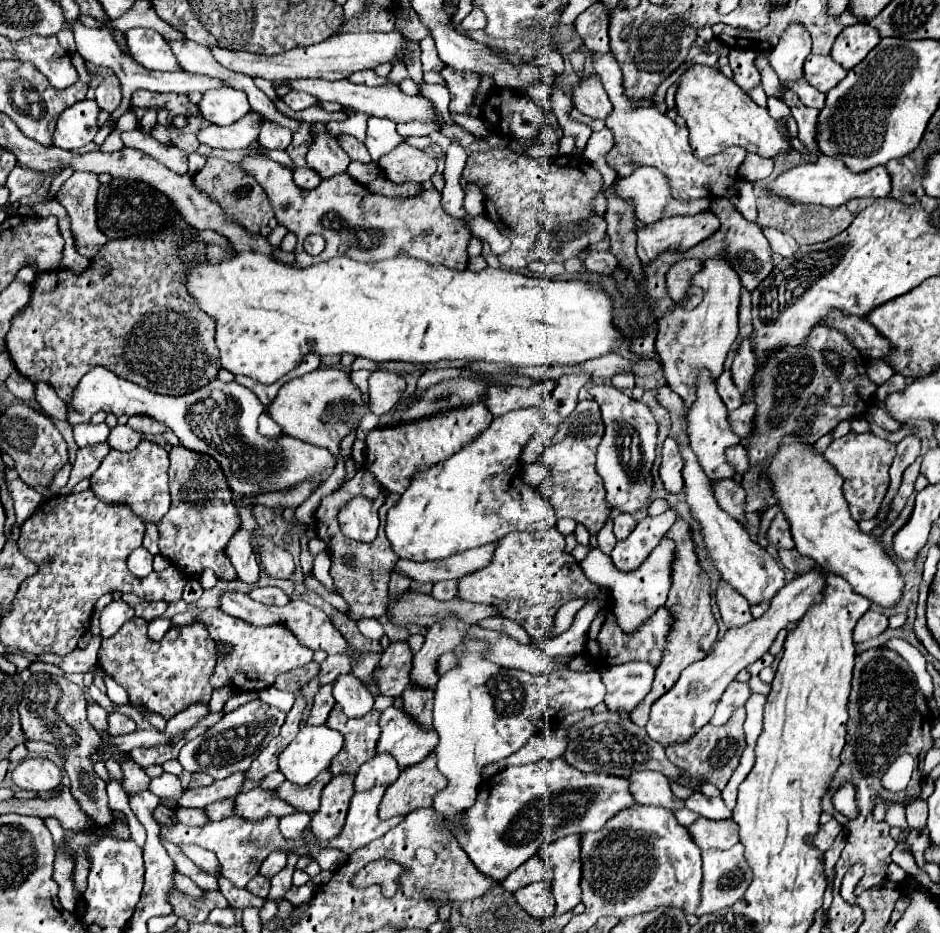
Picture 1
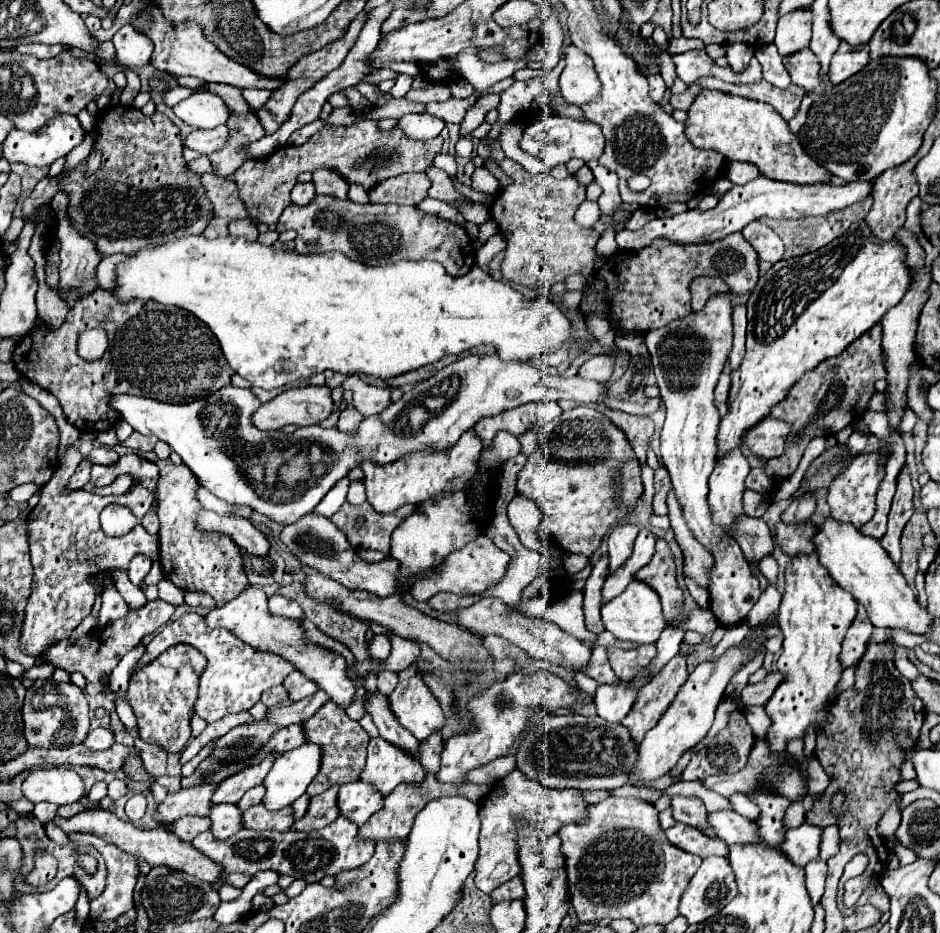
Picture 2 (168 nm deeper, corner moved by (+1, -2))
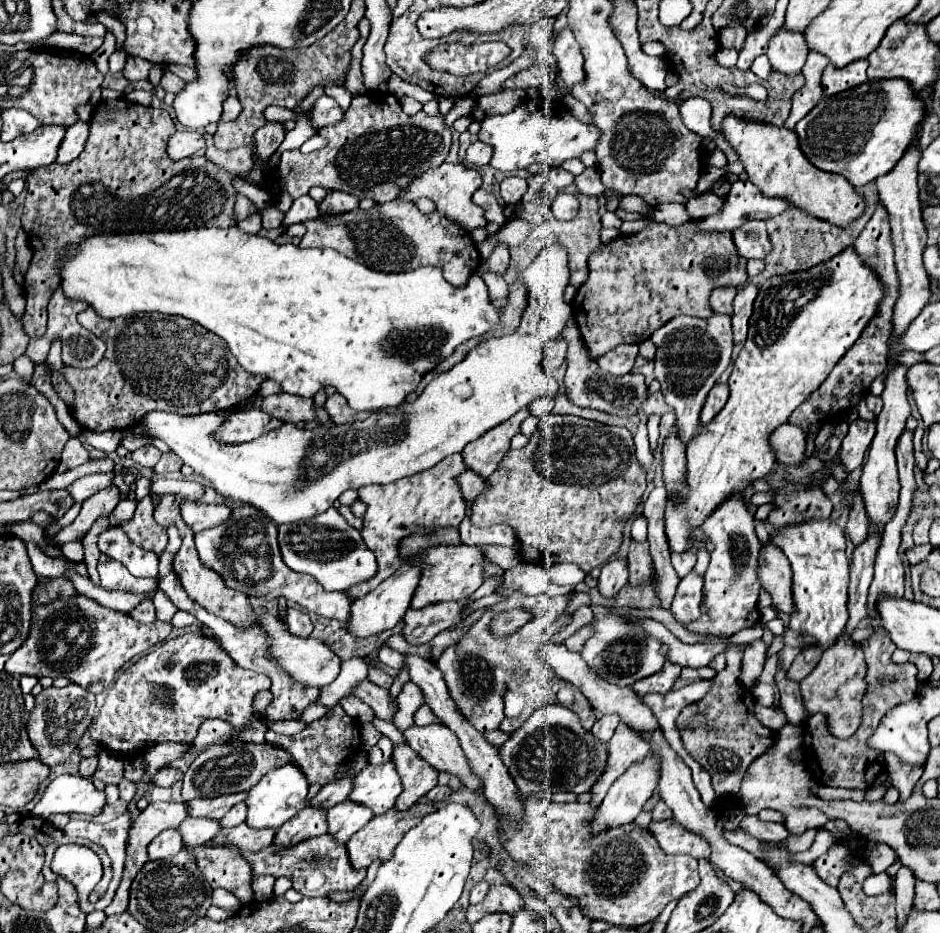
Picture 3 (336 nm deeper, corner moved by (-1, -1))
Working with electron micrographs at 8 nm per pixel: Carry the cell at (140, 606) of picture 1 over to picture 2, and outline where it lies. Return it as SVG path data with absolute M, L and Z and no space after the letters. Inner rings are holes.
M149 600L145 606L141 608L135 608L129 612L129 616L125 616L123 620L117 620L113 622L111 626L103 628L103 630L95 630L83 638L79 638L75 644L71 644L69 640L63 640L55 646L51 646L47 650L47 656L41 656L39 660L49 660L53 662L57 668L73 674L73 672L81 672L85 678L87 678L87 692L91 696L99 694L101 692L101 686L103 686L103 676L107 676L115 666L117 662L131 650L135 648L145 636L157 632L163 624L167 624L171 620L175 612L175 606L165 602L165 600Z

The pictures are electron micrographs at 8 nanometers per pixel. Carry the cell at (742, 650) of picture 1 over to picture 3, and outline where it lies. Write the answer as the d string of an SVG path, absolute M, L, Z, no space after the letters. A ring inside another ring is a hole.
M651 755L645 757L645 763L637 763L637 767L631 767L625 775L621 775L621 779L617 779L617 783L613 783L613 787L607 791L593 823L591 823L591 833L597 835L601 831L609 831L615 827L623 827L627 823L633 823L635 817L641 813L645 801L655 793L657 787L657 767L655 767L657 759L651 759Z

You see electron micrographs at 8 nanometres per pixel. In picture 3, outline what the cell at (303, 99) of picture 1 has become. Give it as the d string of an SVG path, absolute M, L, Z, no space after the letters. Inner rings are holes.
M327 95L319 97L315 101L315 107L311 111L311 121L317 125L317 127L325 127L325 125L335 125L339 121L345 119L345 111Z

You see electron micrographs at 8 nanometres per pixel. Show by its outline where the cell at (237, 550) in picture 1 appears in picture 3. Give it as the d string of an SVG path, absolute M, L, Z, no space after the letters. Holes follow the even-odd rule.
M269 613L259 617L259 627L263 627L267 631L267 635L269 635L273 657L299 683L307 683L311 687L325 687L325 685L315 685L315 683L327 683L329 685L339 675L341 659L337 659L337 655L333 655L333 651L329 647L325 647L325 643L321 643L319 639L313 639L313 637L309 637L309 639L295 639L295 635L291 635L287 631L283 621L273 617L273 615L269 615Z

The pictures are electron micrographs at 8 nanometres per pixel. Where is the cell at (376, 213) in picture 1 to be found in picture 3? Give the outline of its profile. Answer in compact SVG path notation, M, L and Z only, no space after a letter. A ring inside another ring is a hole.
M405 199L375 205L369 211L357 209L345 215L325 215L303 225L307 227L307 233L303 235L299 247L331 247L367 265L369 269L385 273L403 273L417 267L433 265L443 269L443 277L453 287L465 287L469 277L481 265L479 251L469 231L437 211L423 215L411 201Z

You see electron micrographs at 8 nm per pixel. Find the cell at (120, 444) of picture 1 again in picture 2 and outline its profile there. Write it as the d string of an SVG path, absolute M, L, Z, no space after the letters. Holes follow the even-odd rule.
M101 446L101 448L95 448L91 450L91 454L87 456L93 464L115 464L119 460L119 454L113 450L113 448L107 448L107 446Z

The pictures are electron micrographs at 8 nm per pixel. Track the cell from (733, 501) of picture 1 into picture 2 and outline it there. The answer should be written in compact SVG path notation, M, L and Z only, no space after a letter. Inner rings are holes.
M741 514L731 524L731 532L733 532L733 536L735 536L737 544L741 546L747 560L759 562L763 556L771 554L771 550L773 550L771 532L761 518Z

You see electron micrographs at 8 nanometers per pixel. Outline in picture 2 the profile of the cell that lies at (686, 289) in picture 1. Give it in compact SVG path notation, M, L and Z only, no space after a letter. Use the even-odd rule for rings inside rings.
M697 276L691 280L689 288L693 294L693 298L691 298L691 310L693 312L703 308L703 304L707 302L707 296L729 290L721 278L713 278L713 276Z

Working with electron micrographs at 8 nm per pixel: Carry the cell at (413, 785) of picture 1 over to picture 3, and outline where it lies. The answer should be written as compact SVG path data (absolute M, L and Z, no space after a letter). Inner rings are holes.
M415 803L409 811L387 811L385 815L377 817L377 819L371 819L361 831L357 831L357 835L353 835L349 841L347 841L347 853L349 853L349 863L353 869L367 869L375 859L379 861L387 861L393 857L393 851L395 847L399 845L399 841L403 839L403 835L413 829L415 825L419 825L419 821L431 813L433 807L431 805L423 805L423 803Z

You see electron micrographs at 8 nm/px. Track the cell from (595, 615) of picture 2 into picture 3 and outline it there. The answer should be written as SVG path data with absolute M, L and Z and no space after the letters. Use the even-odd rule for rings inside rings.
M593 625L583 626L574 635L564 641L565 646L573 652L581 652L585 641L593 634Z

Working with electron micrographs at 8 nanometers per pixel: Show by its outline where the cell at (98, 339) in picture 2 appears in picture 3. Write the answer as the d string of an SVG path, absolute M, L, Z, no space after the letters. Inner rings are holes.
M57 289L49 301L47 313L49 313L49 323L47 323L47 331L41 339L37 341L29 341L29 347L25 351L25 355L35 363L45 363L47 355L49 355L49 347L53 341L61 341L61 359L65 365L69 367L79 367L79 369L87 369L93 367L101 361L103 353L105 353L105 345L101 343L101 339L97 339L91 331L85 331L79 323L77 323L77 315L85 309L85 303L69 303L65 301L65 295L61 295L61 289Z

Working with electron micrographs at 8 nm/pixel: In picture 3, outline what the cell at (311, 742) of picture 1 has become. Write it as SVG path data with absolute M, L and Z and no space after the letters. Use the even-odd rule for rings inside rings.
M287 763L285 767L277 767L269 771L269 775L265 775L265 779L261 779L245 797L245 805L247 805L245 823L251 829L265 829L265 827L279 829L285 821L289 821L303 807L307 807L307 801L305 801L307 791L309 791L309 783L301 775L301 771L293 767L293 763Z

